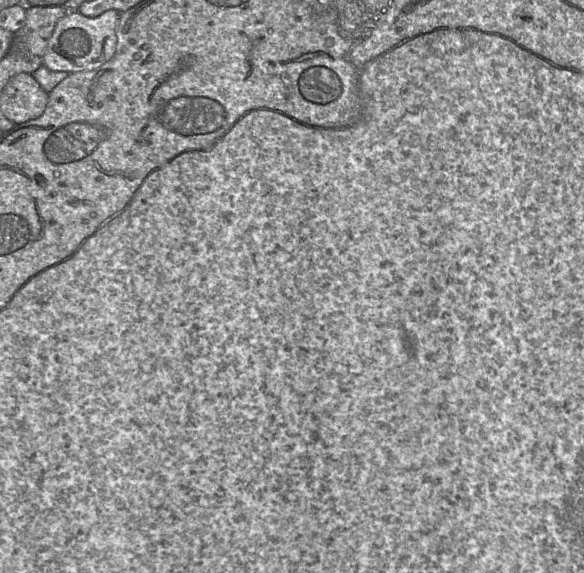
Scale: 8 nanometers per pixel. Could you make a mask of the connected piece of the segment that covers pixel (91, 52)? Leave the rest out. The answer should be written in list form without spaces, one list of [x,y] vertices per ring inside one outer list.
[[[78,10],[68,11],[60,19],[49,39],[43,65],[52,71],[64,71],[68,74],[92,71],[109,61],[116,51],[116,26],[120,12],[107,10],[100,16],[89,18]]]

